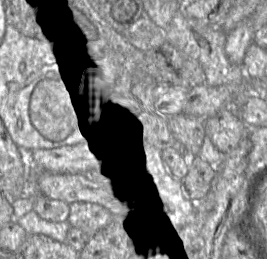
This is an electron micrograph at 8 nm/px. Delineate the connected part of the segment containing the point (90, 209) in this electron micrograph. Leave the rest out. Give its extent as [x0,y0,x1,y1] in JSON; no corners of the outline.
[68,202,112,239]

